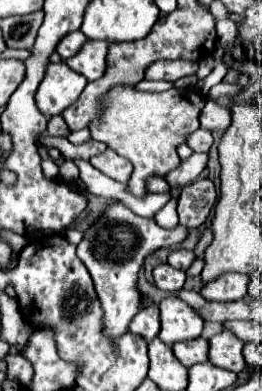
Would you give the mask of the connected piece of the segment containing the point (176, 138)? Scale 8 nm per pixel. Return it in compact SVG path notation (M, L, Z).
M116 85L102 95L102 107L98 119L90 123L90 135L96 141L106 143L118 155L128 157L134 165L134 173L128 181L134 195L144 195L144 181L148 175L164 177L168 171L180 165L176 147L200 127L198 117L206 99L196 89L172 89L172 93L144 93L130 85Z

